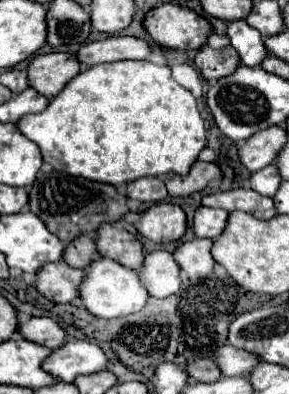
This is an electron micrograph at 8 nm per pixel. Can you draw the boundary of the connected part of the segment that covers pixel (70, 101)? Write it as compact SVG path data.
M114 61L80 71L60 91L60 95L50 101L46 111L22 117L18 121L18 129L40 147L42 159L56 171L82 175L84 179L116 187L140 177L166 173L188 175L206 145L204 119L198 111L194 95L172 79L170 67L160 67L150 61Z

